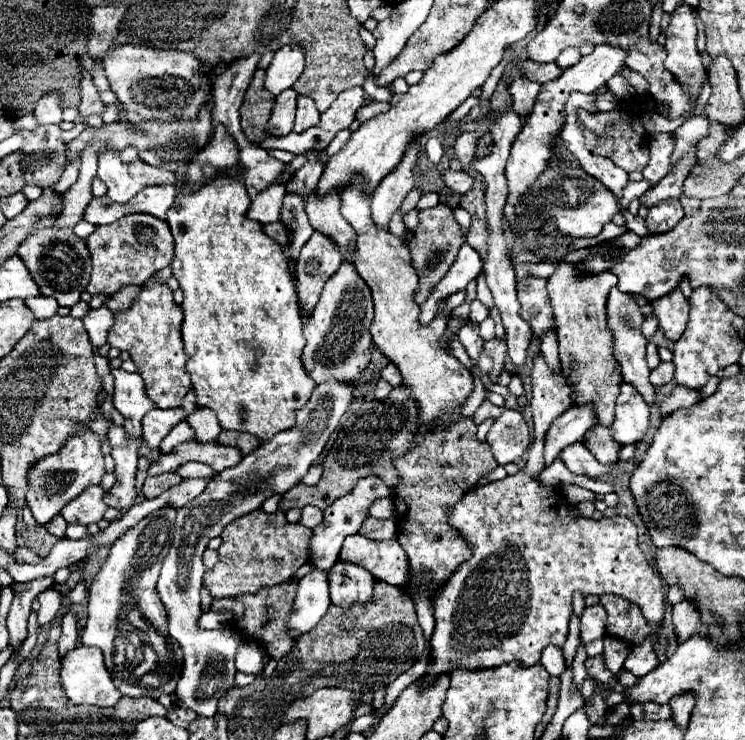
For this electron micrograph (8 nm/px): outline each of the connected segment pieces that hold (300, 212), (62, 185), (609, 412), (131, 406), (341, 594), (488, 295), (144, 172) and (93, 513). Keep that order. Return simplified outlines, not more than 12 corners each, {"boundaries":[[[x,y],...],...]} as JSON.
{"boundaries":[[[284,196],[280,220],[292,230],[284,248],[294,272],[300,248],[314,234],[300,196]],[[80,158],[68,164],[52,188],[60,194],[76,182]],[[558,262],[548,278],[576,404],[614,420],[622,368],[606,324],[612,272]],[[110,368],[114,408],[124,430],[142,436],[140,420],[154,410],[140,374]],[[354,564],[330,570],[330,600],[344,610],[366,606],[376,578]],[[484,276],[476,278],[478,282],[478,300],[490,310],[494,300]],[[102,150],[98,178],[120,204],[146,184],[170,184],[174,172],[140,158],[122,162]],[[102,486],[86,488],[62,510],[68,524],[100,522],[108,510]]]}

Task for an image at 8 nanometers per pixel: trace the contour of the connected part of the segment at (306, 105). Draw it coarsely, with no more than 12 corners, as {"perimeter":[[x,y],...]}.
{"perimeter":[[298,96],[298,112],[294,132],[316,126],[320,112],[314,100]]}

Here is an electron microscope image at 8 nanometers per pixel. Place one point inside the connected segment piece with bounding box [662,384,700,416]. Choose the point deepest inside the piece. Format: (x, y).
(681, 397)

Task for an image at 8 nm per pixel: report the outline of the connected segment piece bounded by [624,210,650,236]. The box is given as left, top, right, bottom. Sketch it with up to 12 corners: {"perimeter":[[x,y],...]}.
{"perimeter":[[628,210],[626,226],[638,236],[650,236],[644,218],[638,220],[638,216],[632,216]]}

